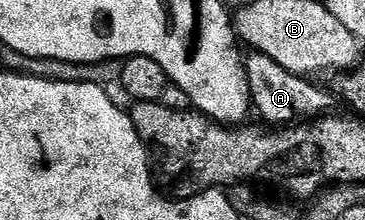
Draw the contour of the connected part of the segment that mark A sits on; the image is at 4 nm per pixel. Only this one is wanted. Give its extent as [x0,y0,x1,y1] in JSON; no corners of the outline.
[246,51,332,125]

